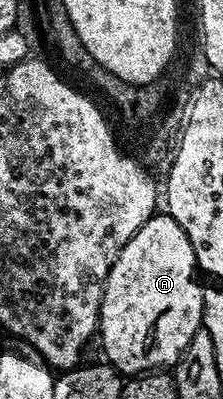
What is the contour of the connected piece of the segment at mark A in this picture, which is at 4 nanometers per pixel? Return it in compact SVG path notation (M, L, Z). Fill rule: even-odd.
M155 213L151 215L150 220L124 245L124 249L120 249L120 257L116 257L116 261L112 265L112 269L108 273L106 283L104 284L96 335L99 340L102 338L102 351L106 354L104 356L105 362L126 377L137 377L143 373L157 372L159 369L173 368L174 364L181 359L182 354L186 352L186 347L192 341L192 337L203 326L202 288L203 284L200 282L198 262L194 256L192 245L184 233L184 229L180 229L178 222L168 213Z

